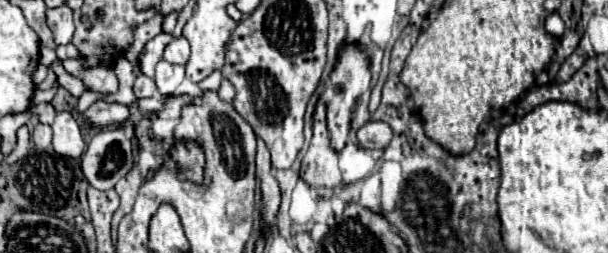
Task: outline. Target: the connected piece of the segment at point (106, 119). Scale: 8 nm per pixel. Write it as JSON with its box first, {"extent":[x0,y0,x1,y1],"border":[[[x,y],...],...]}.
{"extent":[84,101,128,127],"border":[[[96,101],[90,105],[90,109],[84,113],[84,119],[96,127],[108,127],[108,125],[120,125],[124,119],[128,119],[128,107],[118,103],[104,103]]]}

